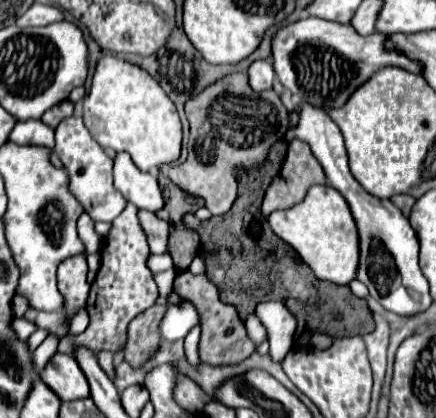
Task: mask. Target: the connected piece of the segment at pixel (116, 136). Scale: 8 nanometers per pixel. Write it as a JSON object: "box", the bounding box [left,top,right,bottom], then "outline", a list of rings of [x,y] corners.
{"box":[84,55,182,171],"outline":[[[106,55],[98,61],[92,87],[84,99],[84,125],[104,149],[124,151],[140,171],[174,165],[182,149],[182,123],[176,105],[154,77],[138,65]]]}

